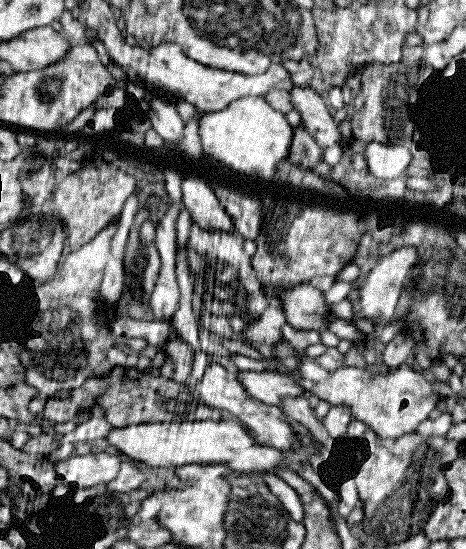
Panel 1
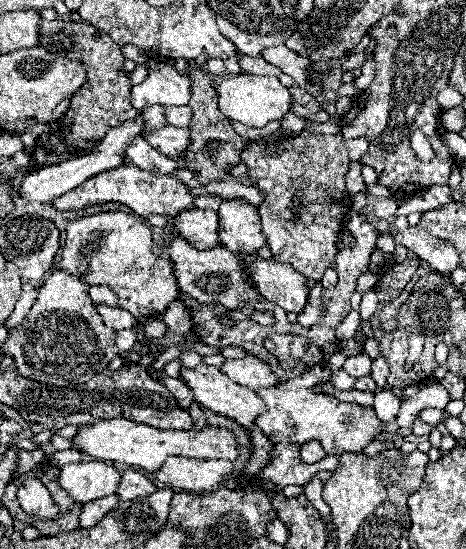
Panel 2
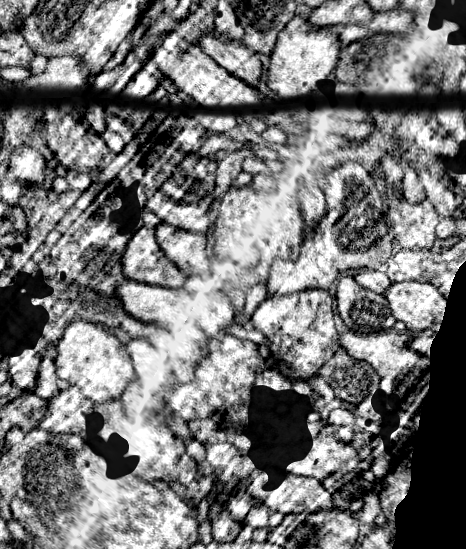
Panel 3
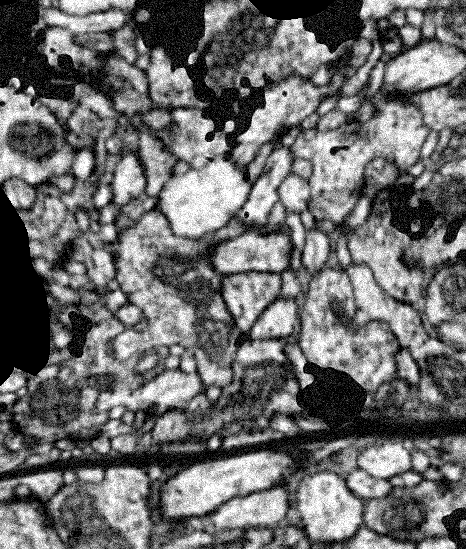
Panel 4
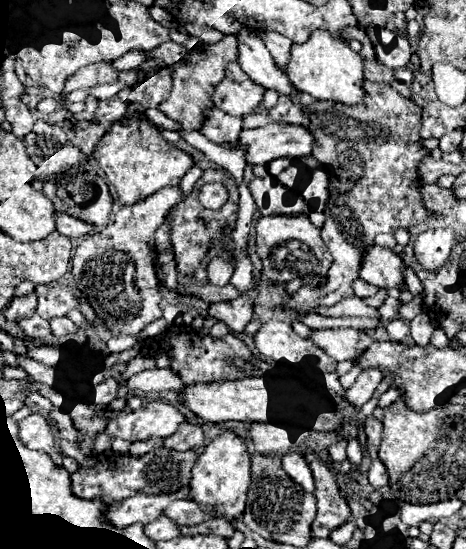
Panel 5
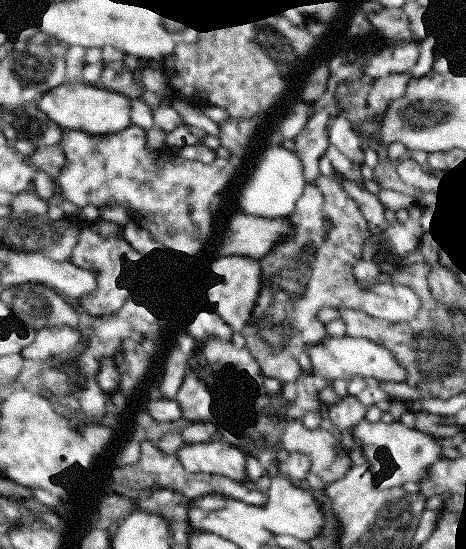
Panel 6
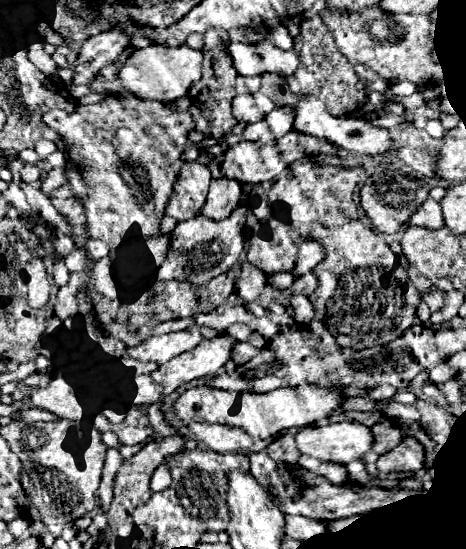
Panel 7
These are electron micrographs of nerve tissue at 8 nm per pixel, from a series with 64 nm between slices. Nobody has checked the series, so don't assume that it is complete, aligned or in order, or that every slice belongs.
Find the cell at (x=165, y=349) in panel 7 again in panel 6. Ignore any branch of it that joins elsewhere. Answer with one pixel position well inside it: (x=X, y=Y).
(x=329, y=464)

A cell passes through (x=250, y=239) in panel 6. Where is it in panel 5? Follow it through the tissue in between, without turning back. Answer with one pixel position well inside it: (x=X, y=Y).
(x=263, y=146)

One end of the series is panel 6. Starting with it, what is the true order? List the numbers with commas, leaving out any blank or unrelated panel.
6, 4, 3, 5, 1, 7, 2

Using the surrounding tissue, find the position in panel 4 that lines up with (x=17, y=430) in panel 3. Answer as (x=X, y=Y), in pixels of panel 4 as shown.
(x=162, y=99)

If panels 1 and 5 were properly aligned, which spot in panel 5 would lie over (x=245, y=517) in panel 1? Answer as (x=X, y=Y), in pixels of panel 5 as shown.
(x=260, y=494)

